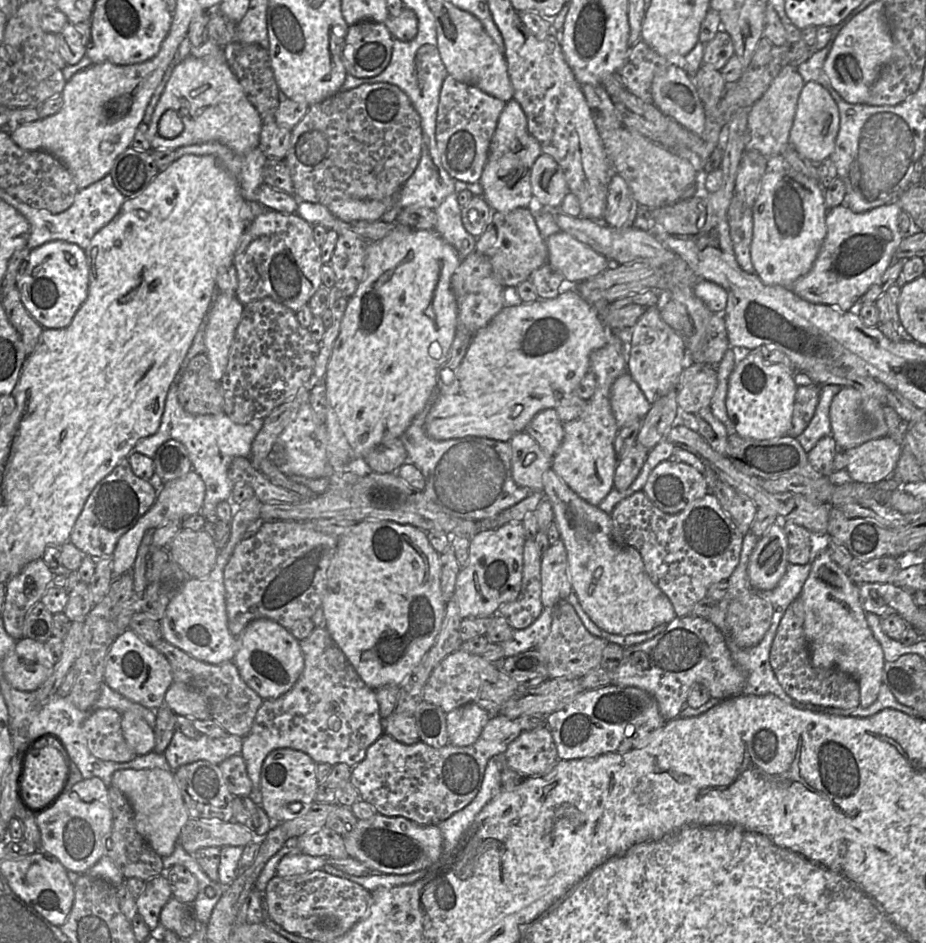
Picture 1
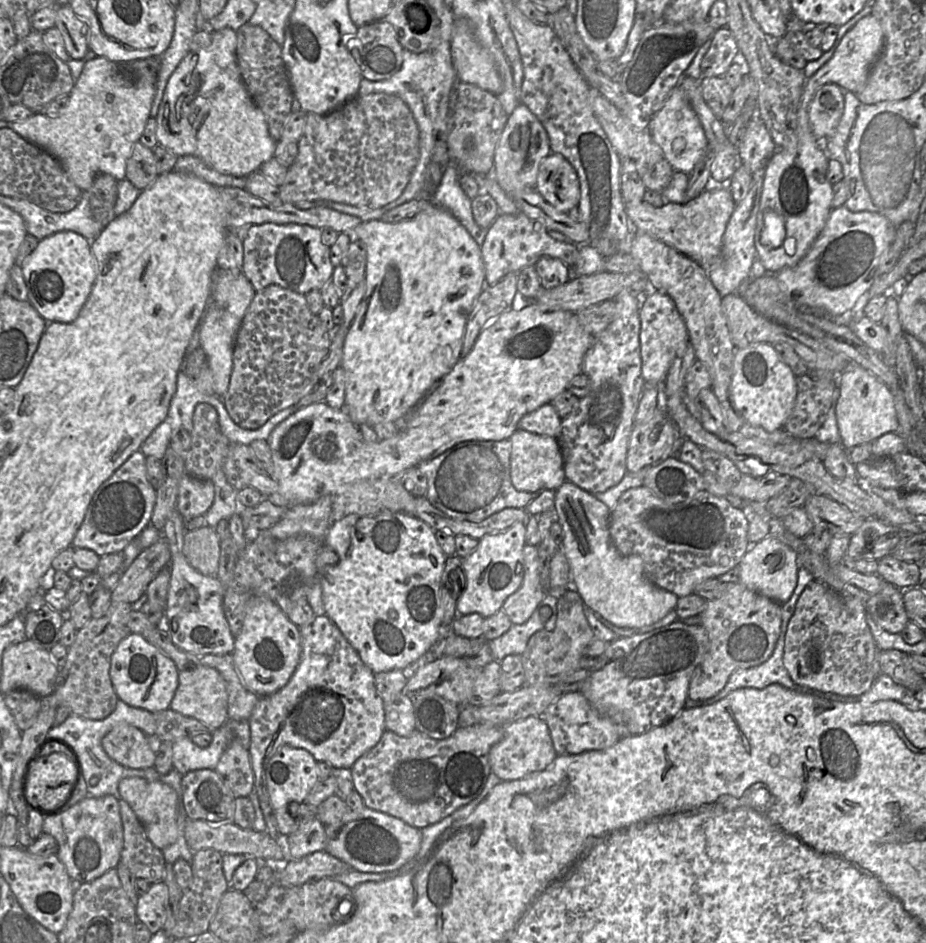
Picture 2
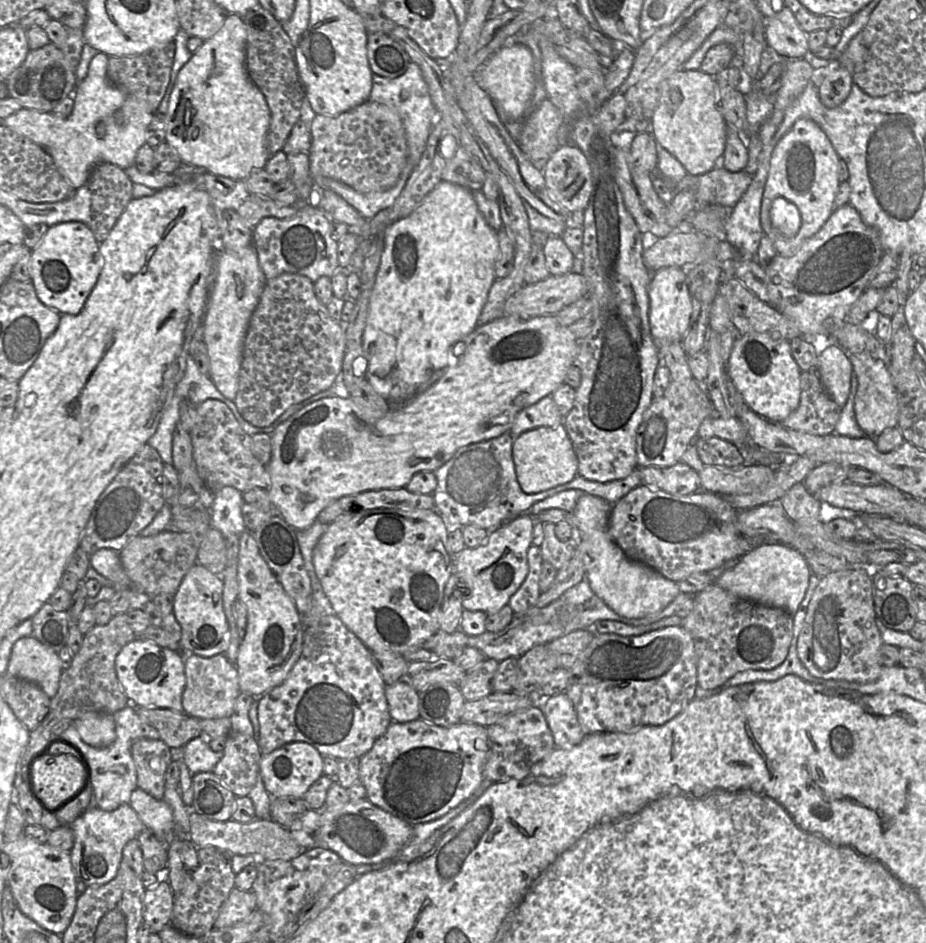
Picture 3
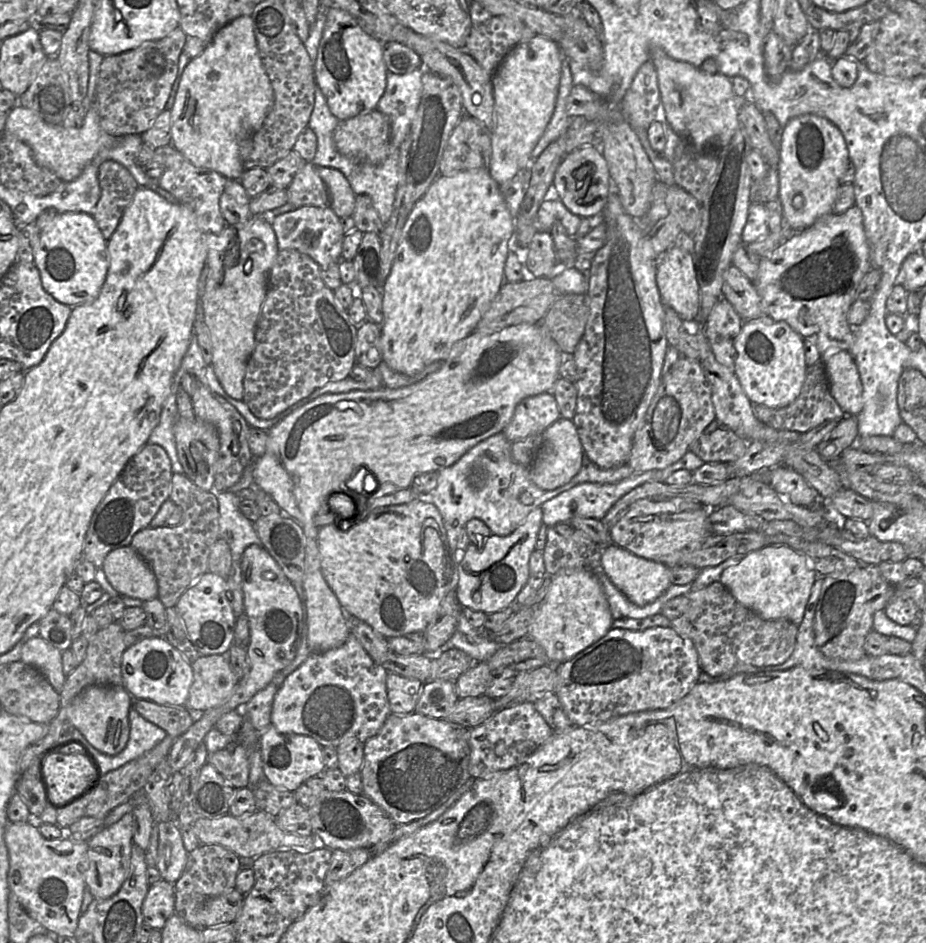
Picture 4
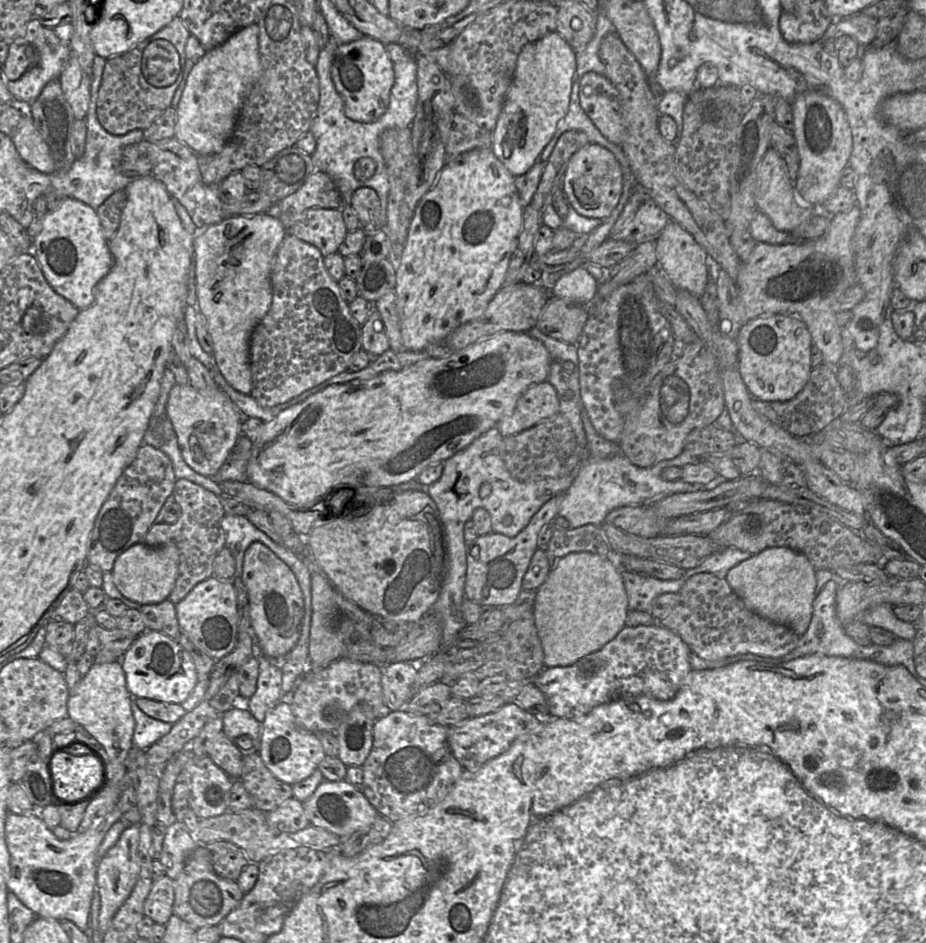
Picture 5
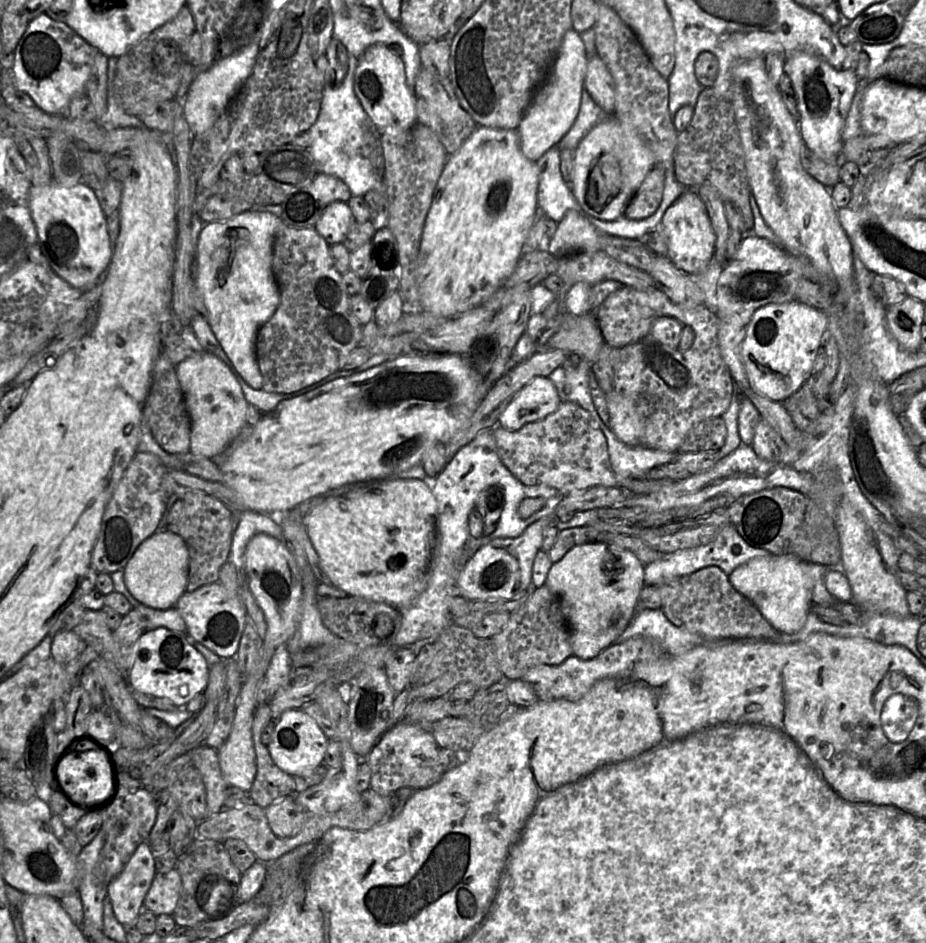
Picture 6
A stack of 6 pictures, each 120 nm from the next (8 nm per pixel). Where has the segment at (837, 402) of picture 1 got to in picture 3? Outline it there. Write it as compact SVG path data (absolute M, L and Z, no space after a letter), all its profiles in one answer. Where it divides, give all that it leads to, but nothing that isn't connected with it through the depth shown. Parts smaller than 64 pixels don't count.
M844 350L848 356L853 372L858 379L854 399L855 418L865 436L876 438L886 428L898 426L898 394L888 372L885 362L869 353L854 353Z

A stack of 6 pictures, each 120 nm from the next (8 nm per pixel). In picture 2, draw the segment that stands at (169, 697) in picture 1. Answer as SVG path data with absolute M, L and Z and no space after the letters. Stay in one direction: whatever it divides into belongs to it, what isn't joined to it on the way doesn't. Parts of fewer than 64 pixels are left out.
M197 666L179 672L179 685L171 701L171 710L194 718L211 730L223 726L228 720L228 694L220 673L208 666Z

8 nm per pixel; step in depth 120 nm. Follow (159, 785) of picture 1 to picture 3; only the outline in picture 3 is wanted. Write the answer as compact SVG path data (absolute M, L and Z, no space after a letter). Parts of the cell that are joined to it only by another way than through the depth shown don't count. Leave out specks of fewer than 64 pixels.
M137 787L131 794L129 805L145 826L162 842L173 839L174 817L171 807Z

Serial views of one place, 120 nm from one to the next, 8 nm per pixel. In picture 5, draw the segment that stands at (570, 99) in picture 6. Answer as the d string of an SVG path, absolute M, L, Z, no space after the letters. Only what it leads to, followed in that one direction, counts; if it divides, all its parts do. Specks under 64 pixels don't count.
M551 32L522 48L513 80L492 131L493 153L514 177L526 173L538 161L542 150L553 137L558 122L566 115L576 75L576 54L557 32Z

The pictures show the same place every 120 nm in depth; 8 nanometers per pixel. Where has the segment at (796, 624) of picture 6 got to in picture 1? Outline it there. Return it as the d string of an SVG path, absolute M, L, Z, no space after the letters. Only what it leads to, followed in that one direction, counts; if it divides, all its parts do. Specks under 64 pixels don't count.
M780 522L772 524L759 538L748 563L749 581L755 590L774 590L778 586L789 564L789 548Z

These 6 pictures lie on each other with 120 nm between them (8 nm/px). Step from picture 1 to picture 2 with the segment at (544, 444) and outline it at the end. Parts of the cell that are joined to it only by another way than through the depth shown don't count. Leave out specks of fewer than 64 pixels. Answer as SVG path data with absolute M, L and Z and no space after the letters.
M546 403L524 415L518 423L518 429L558 438L561 431L561 422L562 419L555 407L551 403Z

